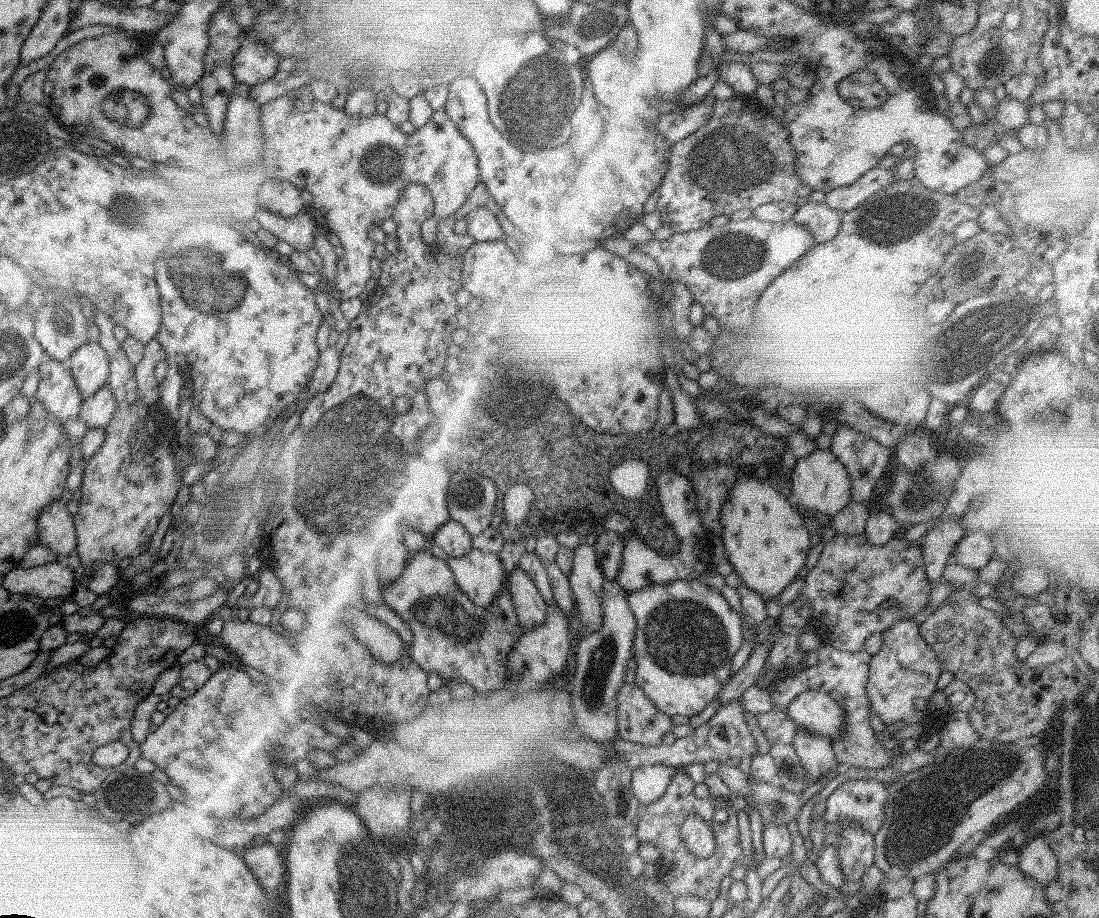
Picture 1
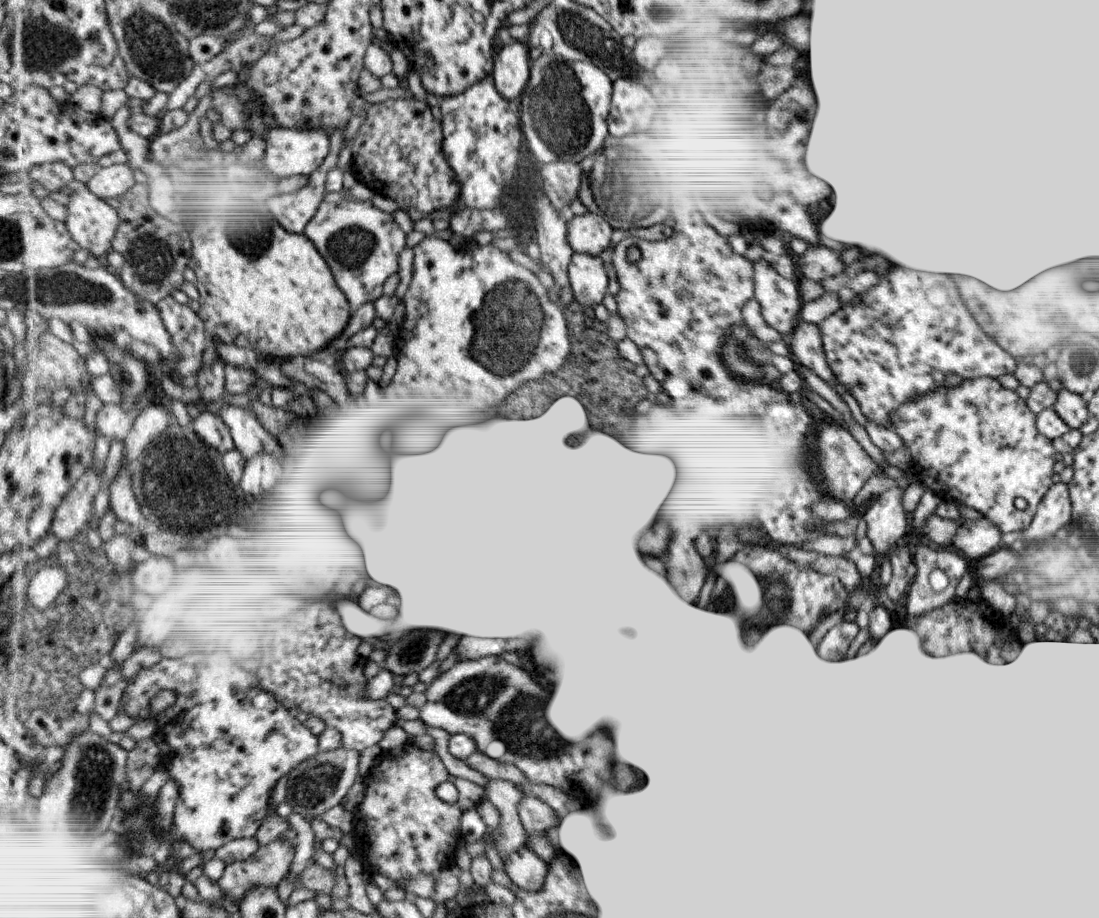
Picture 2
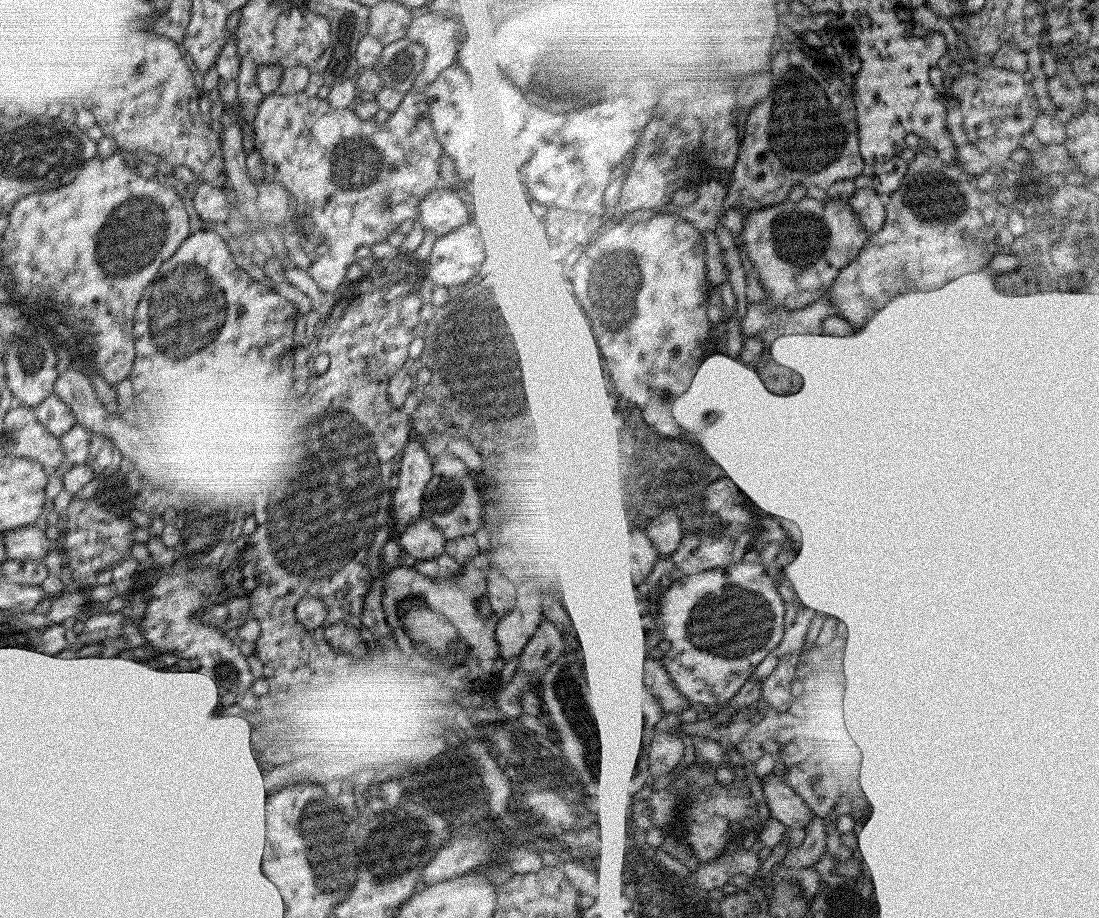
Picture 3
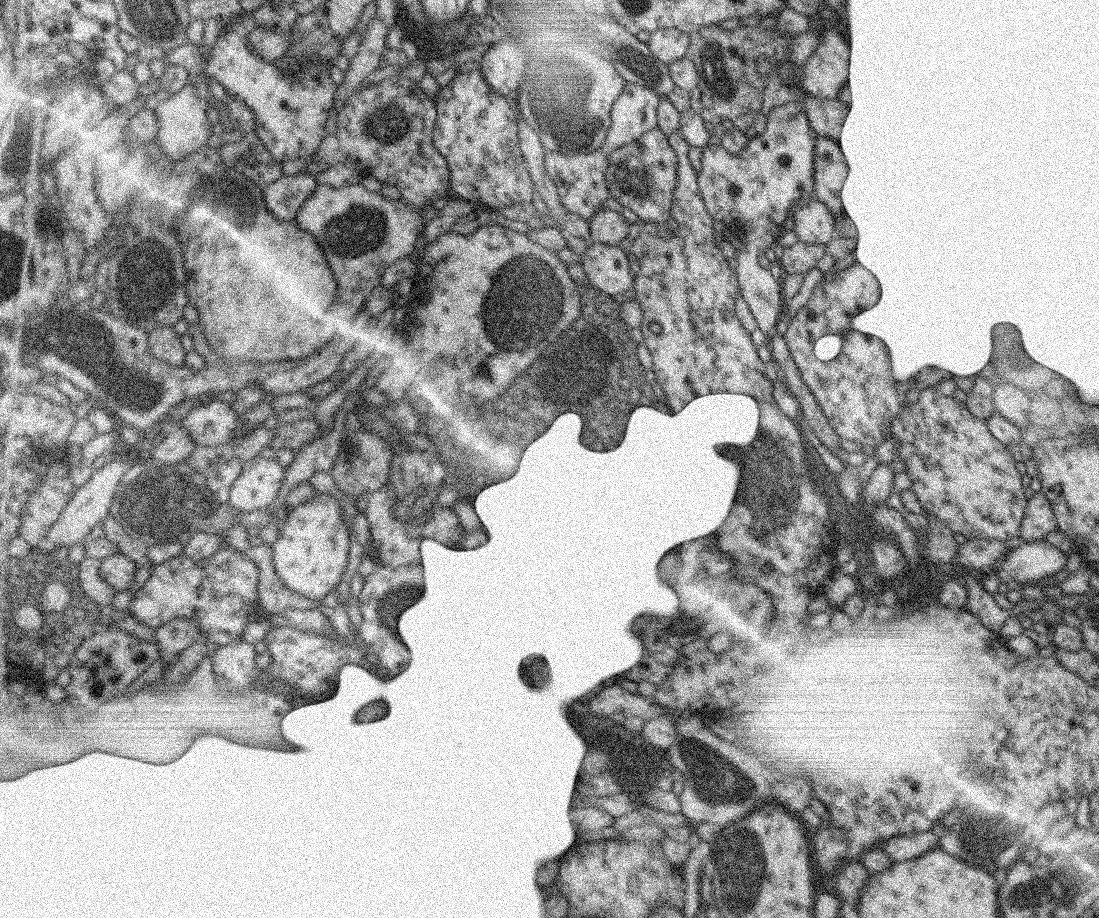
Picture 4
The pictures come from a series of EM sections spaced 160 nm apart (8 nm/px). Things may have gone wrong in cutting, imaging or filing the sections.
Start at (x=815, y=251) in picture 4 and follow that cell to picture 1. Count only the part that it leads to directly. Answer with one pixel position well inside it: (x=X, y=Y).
(x=298, y=231)

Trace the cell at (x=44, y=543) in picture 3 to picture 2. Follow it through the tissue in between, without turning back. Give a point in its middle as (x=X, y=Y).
(x=1052, y=513)

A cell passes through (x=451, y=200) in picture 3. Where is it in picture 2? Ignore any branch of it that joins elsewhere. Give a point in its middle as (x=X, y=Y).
(x=592, y=234)

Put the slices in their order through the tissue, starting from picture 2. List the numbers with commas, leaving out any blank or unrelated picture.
2, 4, 1, 3

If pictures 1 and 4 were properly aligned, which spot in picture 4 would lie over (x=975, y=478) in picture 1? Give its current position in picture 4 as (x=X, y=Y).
(x=104, y=500)

